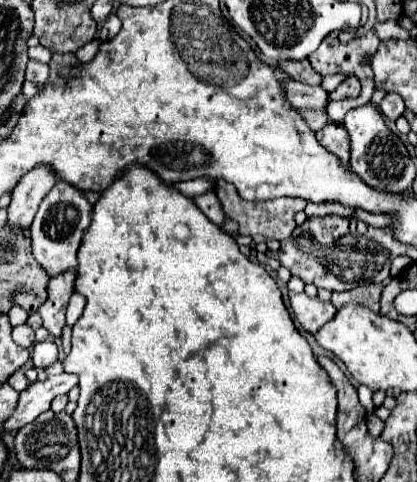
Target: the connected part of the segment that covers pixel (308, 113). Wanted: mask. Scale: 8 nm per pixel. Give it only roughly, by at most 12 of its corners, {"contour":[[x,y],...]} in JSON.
{"contour":[[303,110],[297,112],[309,124],[313,132],[327,126],[329,116],[325,110]]}

